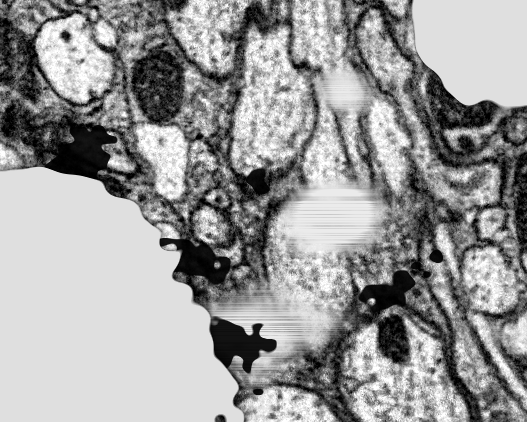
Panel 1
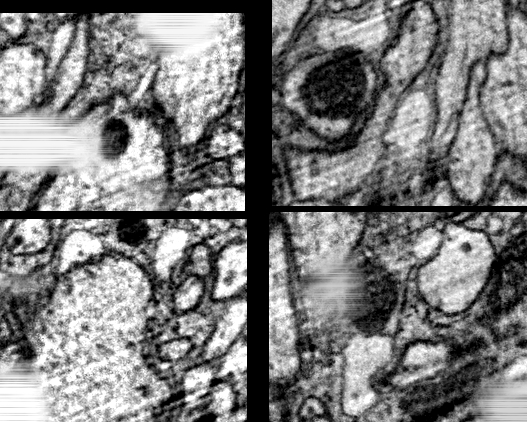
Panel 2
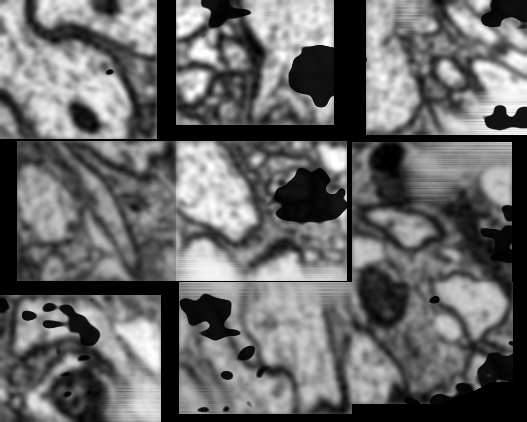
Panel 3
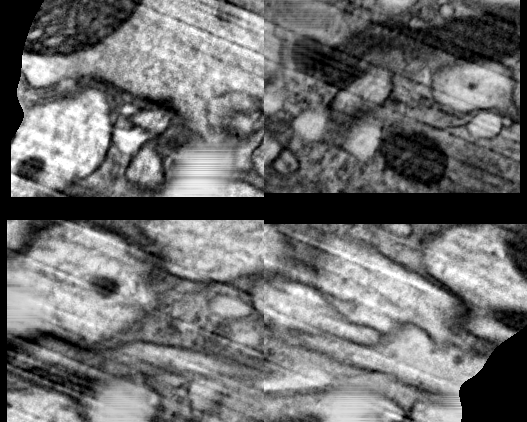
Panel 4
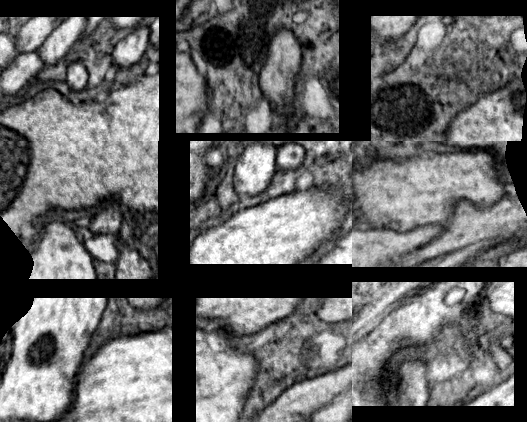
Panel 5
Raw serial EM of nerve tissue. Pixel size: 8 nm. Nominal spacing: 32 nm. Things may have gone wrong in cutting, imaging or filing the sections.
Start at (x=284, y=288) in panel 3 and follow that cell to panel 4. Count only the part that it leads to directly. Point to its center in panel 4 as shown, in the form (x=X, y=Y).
(x=363, y=285)

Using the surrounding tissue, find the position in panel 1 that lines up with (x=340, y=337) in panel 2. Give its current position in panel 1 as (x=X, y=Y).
(x=191, y=126)

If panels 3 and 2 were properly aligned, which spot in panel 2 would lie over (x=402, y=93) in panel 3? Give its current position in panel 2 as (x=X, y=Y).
(x=130, y=288)

